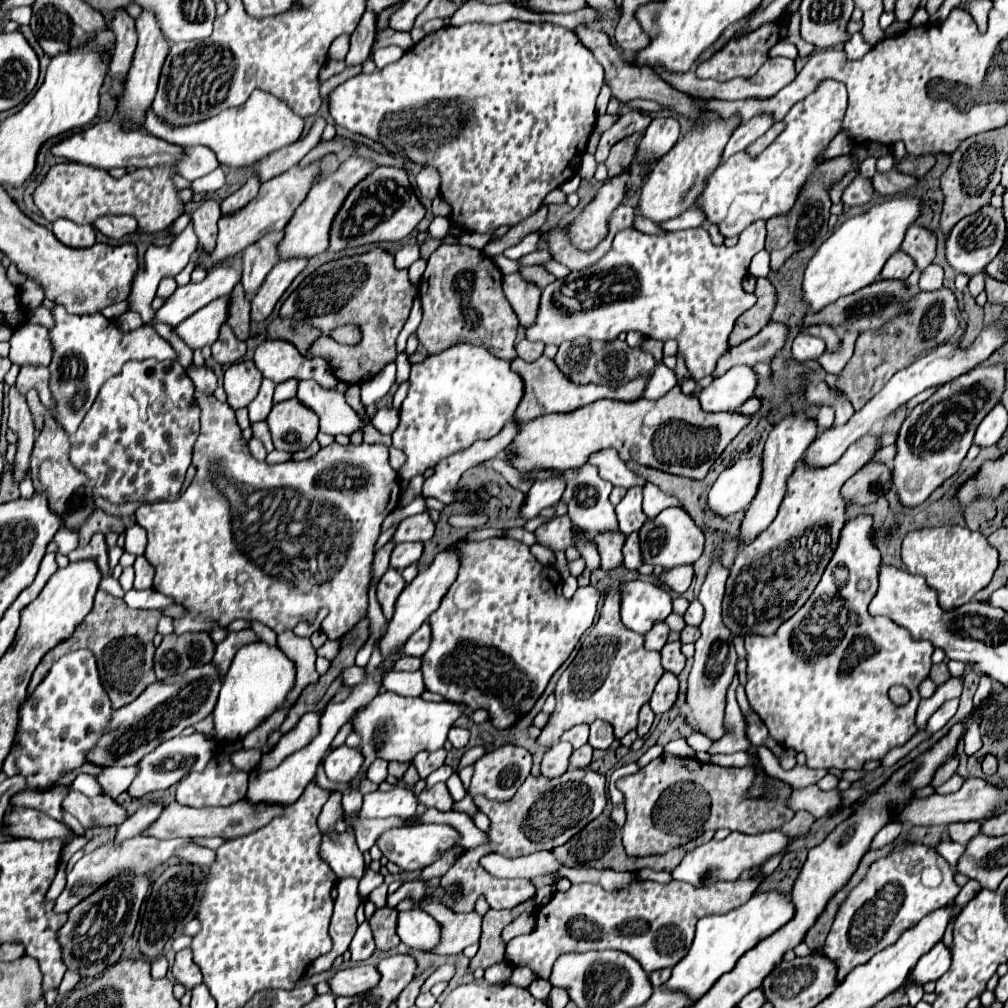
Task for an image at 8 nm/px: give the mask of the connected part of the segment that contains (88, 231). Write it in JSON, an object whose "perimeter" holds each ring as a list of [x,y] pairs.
{"perimeter":[[[66,217],[54,221],[54,235],[70,247],[88,247],[96,239],[96,231],[92,225],[78,225]]]}

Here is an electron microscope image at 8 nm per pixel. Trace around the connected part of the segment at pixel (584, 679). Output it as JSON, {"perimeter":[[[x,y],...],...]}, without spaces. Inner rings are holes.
{"perimeter":[[[618,589],[606,591],[600,619],[582,643],[570,667],[562,673],[556,685],[556,711],[550,715],[536,741],[544,747],[550,747],[564,731],[570,729],[568,721],[590,725],[596,719],[612,723],[616,727],[616,739],[622,739],[630,729],[636,727],[638,711],[646,701],[650,701],[654,685],[662,673],[664,667],[660,663],[660,651],[646,651],[642,647],[642,635],[632,633],[622,625]]]}

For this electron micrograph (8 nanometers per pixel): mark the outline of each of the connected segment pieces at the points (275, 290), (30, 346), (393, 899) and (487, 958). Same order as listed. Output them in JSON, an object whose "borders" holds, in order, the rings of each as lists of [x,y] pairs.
{"borders":[[[[306,259],[276,263],[276,267],[268,273],[268,277],[264,279],[258,293],[252,299],[252,311],[250,311],[252,321],[264,321],[272,313],[282,293],[290,287],[294,277],[306,267],[306,263],[308,263]]],[[[24,323],[20,325],[12,339],[10,339],[10,361],[16,365],[42,365],[46,367],[48,361],[52,359],[52,349],[50,349],[50,341],[48,341],[48,329],[42,325],[34,325],[34,323]]],[[[412,881],[412,883],[404,883],[396,893],[388,895],[388,907],[396,907],[402,899],[410,897],[414,901],[414,905],[418,907],[422,897],[426,895],[426,889],[428,889],[428,881]]],[[[530,897],[528,901],[524,901],[512,909],[500,909],[500,911],[490,909],[484,915],[479,950],[470,961],[470,972],[473,973],[477,968],[486,969],[504,960],[506,943],[501,938],[502,930],[522,911],[528,911],[534,907],[536,907],[536,897]]]]}

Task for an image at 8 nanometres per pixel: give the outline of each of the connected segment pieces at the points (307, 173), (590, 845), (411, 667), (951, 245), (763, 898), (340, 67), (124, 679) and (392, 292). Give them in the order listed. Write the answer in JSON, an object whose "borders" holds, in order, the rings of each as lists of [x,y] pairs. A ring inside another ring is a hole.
{"borders":[[[[316,163],[308,165],[306,169],[300,169],[300,167],[292,167],[288,169],[286,173],[282,175],[276,175],[272,177],[270,181],[264,181],[260,185],[260,191],[258,191],[258,197],[252,199],[250,203],[246,203],[242,209],[238,209],[236,213],[230,213],[230,215],[222,215],[220,217],[220,229],[218,229],[218,241],[216,241],[216,247],[212,249],[212,253],[208,253],[202,245],[198,247],[196,251],[196,267],[208,271],[212,267],[216,267],[216,263],[224,261],[226,257],[234,257],[238,255],[240,251],[244,251],[248,245],[252,245],[254,241],[258,241],[260,237],[264,237],[266,233],[272,233],[272,231],[282,231],[284,225],[288,223],[288,217],[292,217],[296,205],[300,205],[300,201],[304,201],[308,189],[316,183],[318,179],[318,169],[316,169]]],[[[596,817],[594,821],[590,821],[578,835],[574,835],[566,845],[560,845],[556,849],[552,849],[552,855],[566,867],[596,867],[596,869],[616,869],[616,871],[638,871],[638,869],[644,869],[644,867],[650,867],[654,871],[668,871],[672,873],[672,869],[676,869],[680,865],[680,861],[686,857],[686,853],[690,853],[692,849],[696,849],[698,845],[710,841],[714,835],[714,831],[708,830],[702,833],[700,837],[688,841],[686,845],[682,845],[680,849],[672,849],[670,853],[666,855],[660,855],[660,857],[628,857],[624,853],[624,847],[622,847],[622,837],[620,837],[620,829],[612,823],[610,817]]],[[[402,655],[402,657],[394,663],[394,669],[396,669],[396,671],[418,671],[418,669],[420,669],[420,663],[422,663],[420,657]]],[[[984,205],[982,209],[964,217],[952,227],[946,239],[946,259],[954,267],[954,271],[964,273],[964,275],[976,275],[984,271],[986,265],[998,255],[998,251],[1004,245],[1004,239],[1006,239],[1006,223],[1004,223],[1002,209]]],[[[778,891],[758,893],[744,905],[740,905],[724,915],[702,917],[696,925],[696,935],[694,935],[694,941],[692,941],[688,953],[684,955],[682,961],[678,961],[672,967],[672,975],[662,987],[668,991],[680,991],[690,1001],[700,999],[714,985],[714,981],[720,975],[734,969],[736,961],[748,949],[752,949],[758,941],[762,941],[764,937],[778,931],[792,917],[794,917],[794,905],[790,903],[790,899],[786,895],[782,895]]],[[[328,61],[326,65],[324,65],[324,69],[320,69],[320,81],[326,81],[326,79],[330,79],[332,75],[336,75],[336,73],[340,73],[340,71],[344,71],[344,61]]],[[[98,591],[96,597],[94,597],[94,607],[92,611],[86,615],[86,619],[76,627],[76,631],[66,639],[66,641],[60,641],[54,649],[50,649],[40,665],[36,667],[34,675],[32,675],[32,681],[30,681],[30,689],[28,693],[32,693],[32,689],[42,681],[44,673],[50,669],[50,665],[60,659],[64,653],[70,653],[70,651],[76,651],[76,649],[90,649],[94,655],[96,655],[96,661],[98,661],[98,669],[100,669],[100,677],[104,681],[104,687],[108,689],[108,695],[112,697],[112,707],[114,709],[120,709],[124,705],[128,705],[130,701],[134,701],[150,683],[156,681],[156,675],[154,675],[154,669],[152,669],[152,657],[154,657],[154,635],[156,635],[156,625],[158,625],[158,619],[162,617],[162,611],[160,609],[132,609],[124,603],[124,599],[120,597],[112,597],[108,595],[106,591]]],[[[376,247],[364,255],[336,259],[318,267],[282,303],[280,317],[308,319],[310,325],[320,331],[318,341],[310,347],[310,355],[328,357],[328,365],[338,381],[362,385],[396,359],[396,337],[410,315],[414,297],[416,293],[408,279],[408,271],[394,265],[392,253]],[[348,323],[360,327],[362,339],[356,345],[340,345],[330,337],[336,327]]]]}

